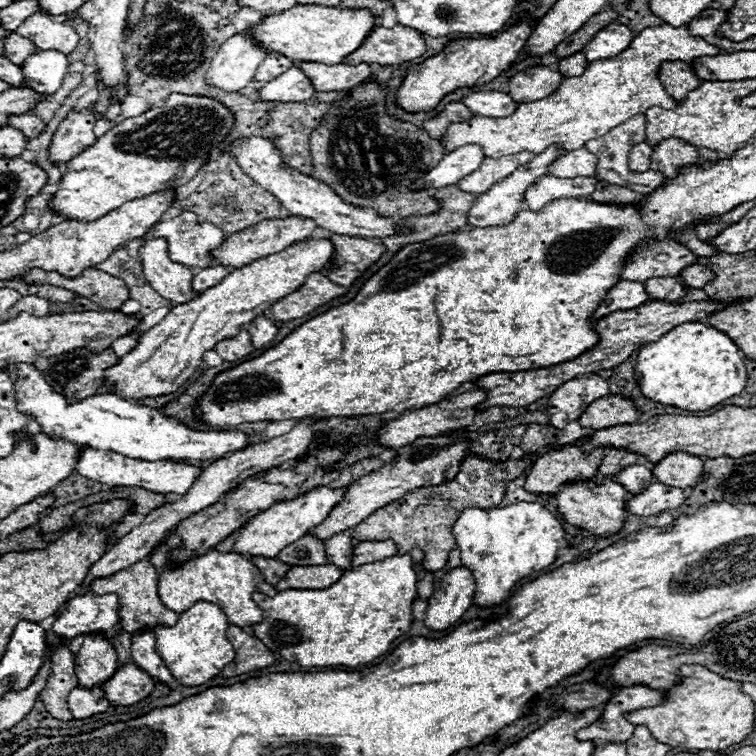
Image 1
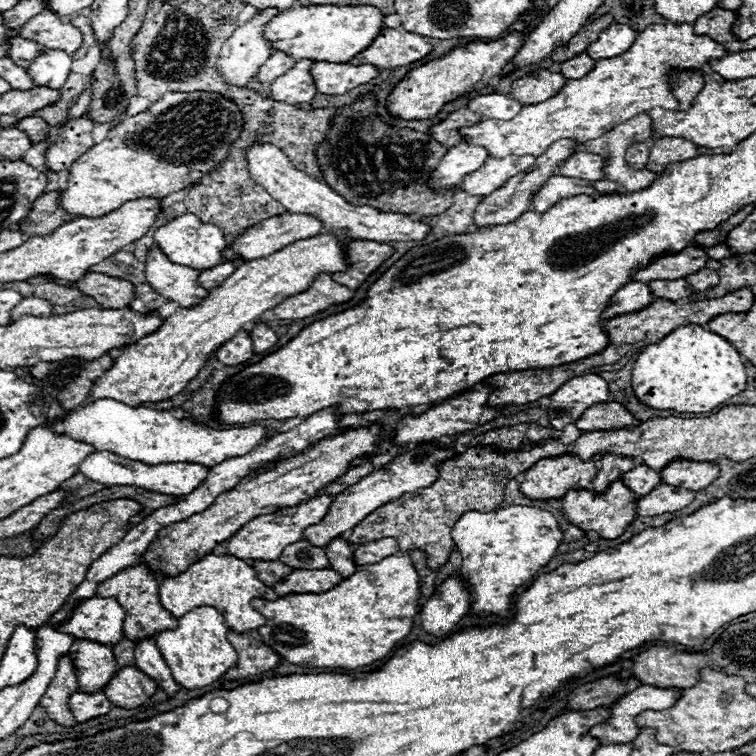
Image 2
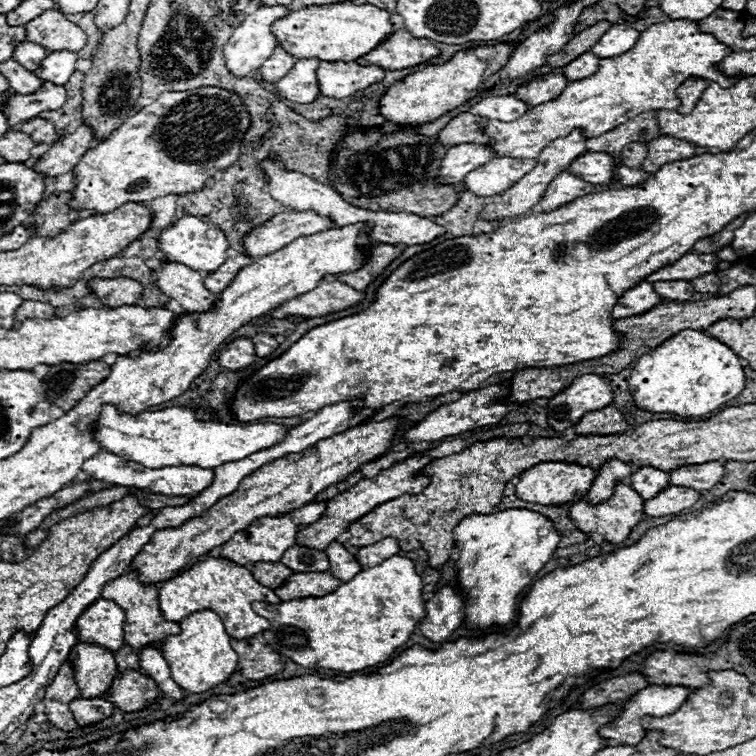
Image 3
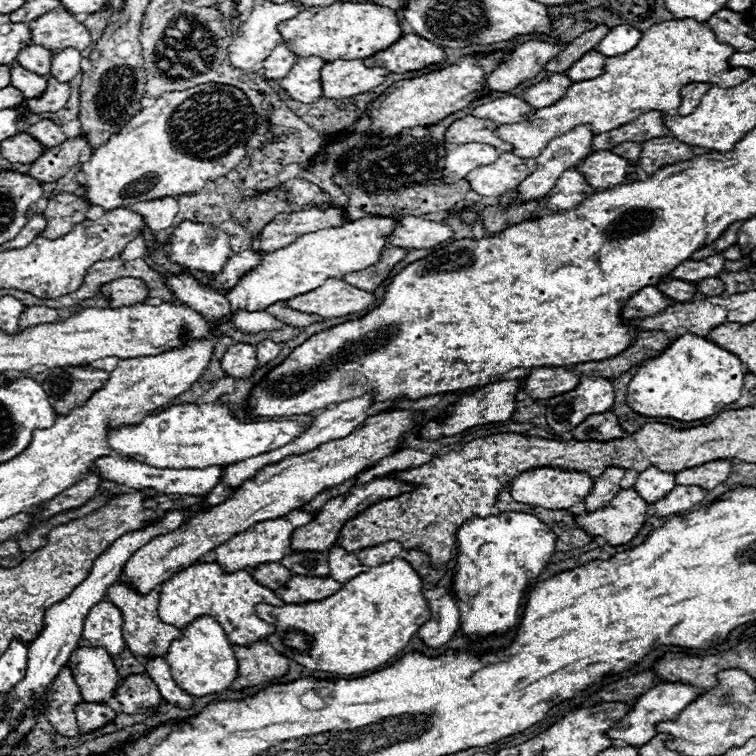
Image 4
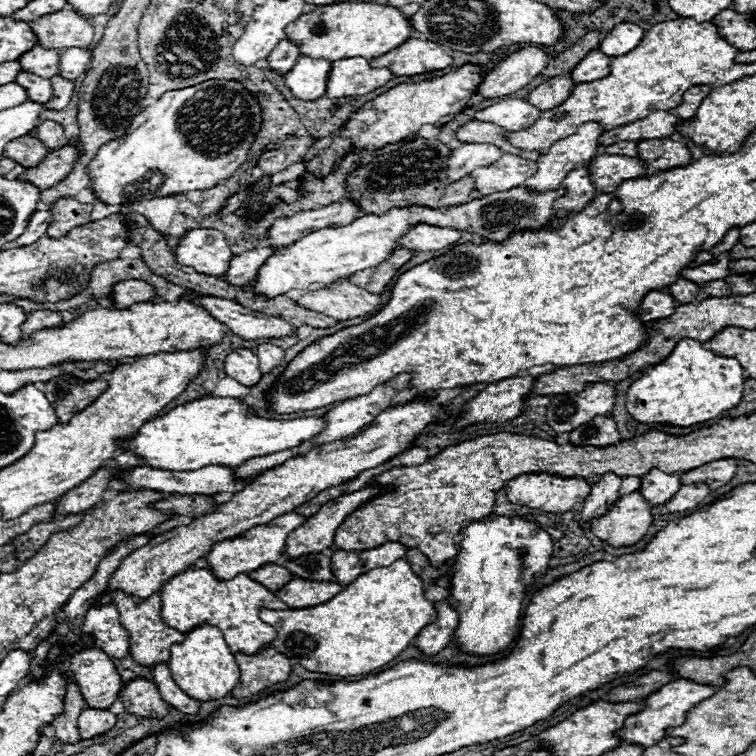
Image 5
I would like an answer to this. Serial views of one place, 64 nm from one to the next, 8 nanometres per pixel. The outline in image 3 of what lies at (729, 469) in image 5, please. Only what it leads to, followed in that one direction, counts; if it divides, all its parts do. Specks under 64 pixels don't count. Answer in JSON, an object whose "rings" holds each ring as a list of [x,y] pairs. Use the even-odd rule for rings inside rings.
{"rings":[[[716,460],[712,464],[696,464],[696,466],[688,466],[688,468],[676,468],[676,472],[670,472],[670,484],[696,488],[700,492],[710,490],[722,478],[724,478],[724,462],[720,462],[720,460]]]}

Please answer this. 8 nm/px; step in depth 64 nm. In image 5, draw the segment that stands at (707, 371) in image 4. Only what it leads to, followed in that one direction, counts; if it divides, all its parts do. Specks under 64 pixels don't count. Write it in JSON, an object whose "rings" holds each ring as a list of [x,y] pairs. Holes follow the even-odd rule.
{"rings":[[[684,338],[676,344],[676,350],[656,366],[650,366],[628,390],[626,408],[628,414],[640,424],[674,424],[692,426],[722,416],[742,400],[744,368],[734,358],[714,356],[704,344]]]}

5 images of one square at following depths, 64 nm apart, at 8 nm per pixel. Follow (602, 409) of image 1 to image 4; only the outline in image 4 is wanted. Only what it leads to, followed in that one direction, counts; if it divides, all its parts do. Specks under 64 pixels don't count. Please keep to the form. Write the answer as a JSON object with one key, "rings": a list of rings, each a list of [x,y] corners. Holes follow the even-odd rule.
{"rings":[[[604,412],[604,414],[592,414],[588,416],[588,420],[584,420],[584,424],[578,424],[572,430],[574,440],[594,440],[594,442],[608,442],[608,440],[616,440],[616,438],[624,438],[626,434],[622,432],[618,418],[612,412]]]}

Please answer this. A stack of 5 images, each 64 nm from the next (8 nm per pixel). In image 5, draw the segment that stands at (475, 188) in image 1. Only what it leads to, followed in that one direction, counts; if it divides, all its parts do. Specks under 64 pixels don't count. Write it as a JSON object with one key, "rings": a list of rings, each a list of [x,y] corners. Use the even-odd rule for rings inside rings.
{"rings":[[[504,154],[490,168],[476,168],[472,176],[476,180],[476,190],[482,196],[486,196],[492,192],[502,192],[514,186],[522,186],[526,178],[536,174],[536,170],[538,170],[536,162],[524,160],[514,154]]]}

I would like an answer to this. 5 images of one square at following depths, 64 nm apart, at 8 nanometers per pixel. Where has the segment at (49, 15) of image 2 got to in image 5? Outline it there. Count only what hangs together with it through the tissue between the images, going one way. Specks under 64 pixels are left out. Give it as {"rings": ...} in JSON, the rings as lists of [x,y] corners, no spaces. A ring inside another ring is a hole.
{"rings":[[[60,10],[52,16],[28,22],[32,32],[40,36],[40,46],[50,50],[66,50],[74,46],[90,46],[94,38],[92,24],[74,10]]]}

